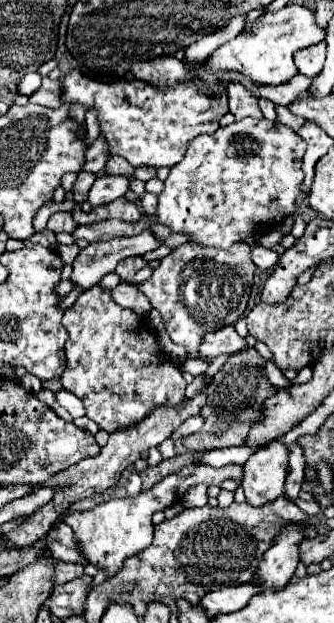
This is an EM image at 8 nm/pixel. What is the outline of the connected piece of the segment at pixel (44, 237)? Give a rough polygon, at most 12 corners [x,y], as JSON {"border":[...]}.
{"border":[[44,229],[26,239],[24,245],[44,245],[54,249],[58,245],[56,235]]}

